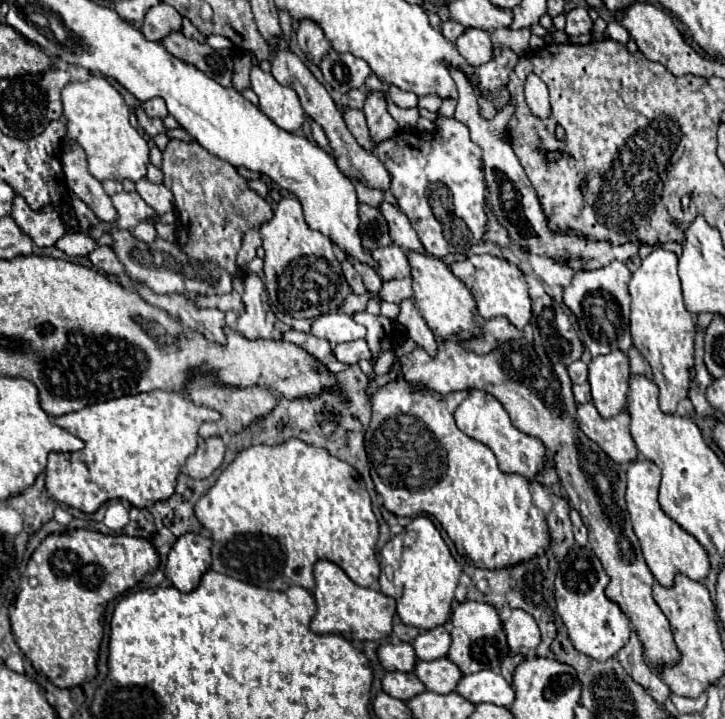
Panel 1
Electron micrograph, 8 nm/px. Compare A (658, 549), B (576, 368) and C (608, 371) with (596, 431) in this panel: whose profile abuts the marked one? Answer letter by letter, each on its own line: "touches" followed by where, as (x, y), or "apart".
A: touches (633, 460)
B: apart
C: touches (602, 415)

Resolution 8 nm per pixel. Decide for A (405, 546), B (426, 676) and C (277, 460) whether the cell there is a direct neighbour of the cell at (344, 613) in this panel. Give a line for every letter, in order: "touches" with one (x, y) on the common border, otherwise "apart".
A: touches (391, 597)
B: apart
C: touches (341, 569)

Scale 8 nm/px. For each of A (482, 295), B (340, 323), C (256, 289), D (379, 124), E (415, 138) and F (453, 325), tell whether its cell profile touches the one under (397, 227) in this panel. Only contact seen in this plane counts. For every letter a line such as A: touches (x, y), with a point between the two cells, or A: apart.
A: apart
B: apart
C: apart
D: apart
E: touches (413, 229)
F: touches (415, 251)

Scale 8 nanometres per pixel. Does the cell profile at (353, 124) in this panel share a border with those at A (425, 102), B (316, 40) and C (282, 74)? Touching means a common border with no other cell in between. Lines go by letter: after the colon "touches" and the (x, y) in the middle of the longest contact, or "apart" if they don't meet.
A: apart
B: apart
C: touches (351, 133)

